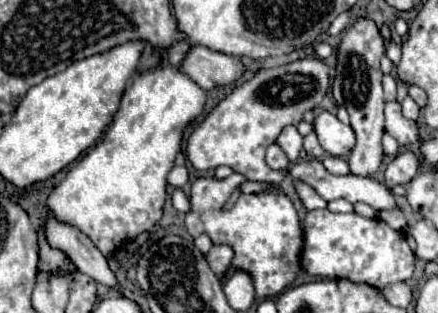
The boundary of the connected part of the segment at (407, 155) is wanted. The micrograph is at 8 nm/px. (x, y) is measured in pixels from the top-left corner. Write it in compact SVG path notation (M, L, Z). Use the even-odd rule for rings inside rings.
M405 150L401 152L401 158L395 158L395 166L397 166L397 174L391 174L391 170L385 172L385 182L389 186L395 186L395 184L407 184L415 174L417 170L421 168L421 160L415 152L411 150Z

